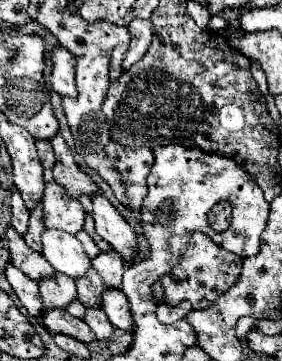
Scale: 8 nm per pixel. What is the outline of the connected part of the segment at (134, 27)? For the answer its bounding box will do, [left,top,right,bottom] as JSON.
[122,19,154,71]

